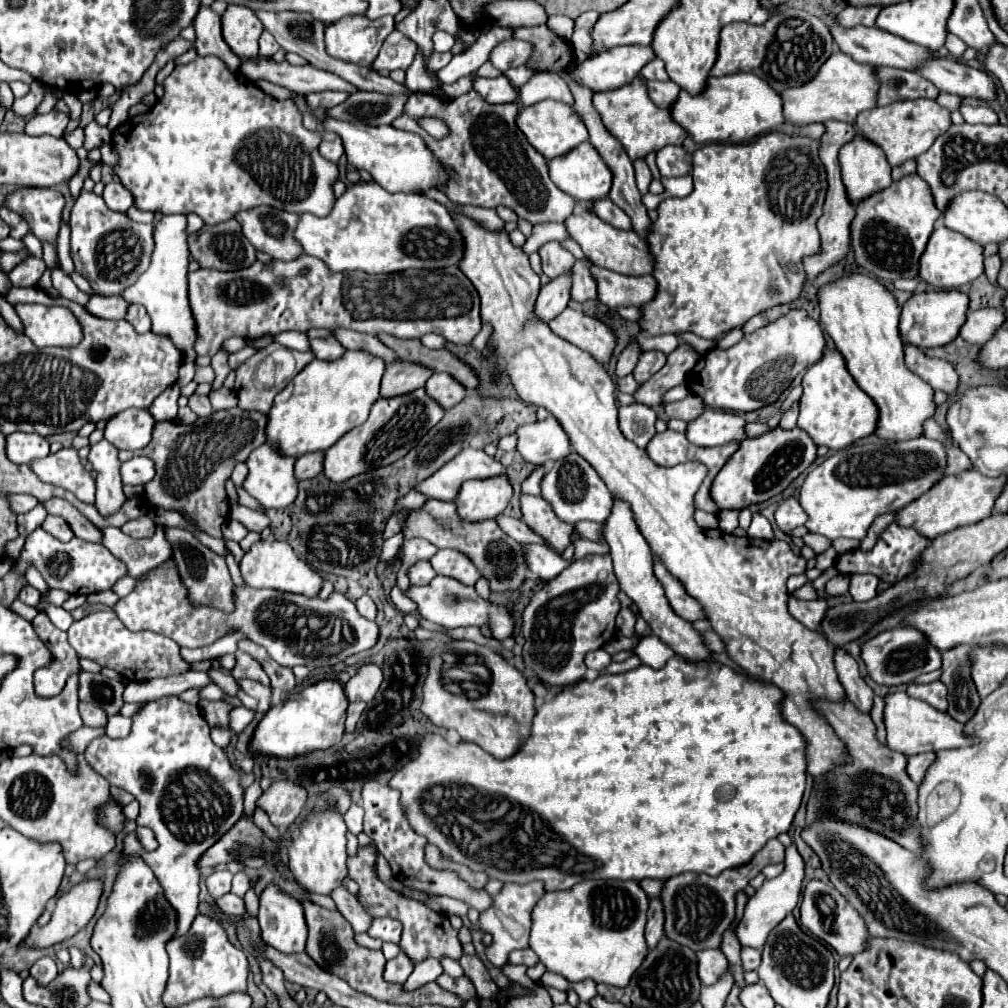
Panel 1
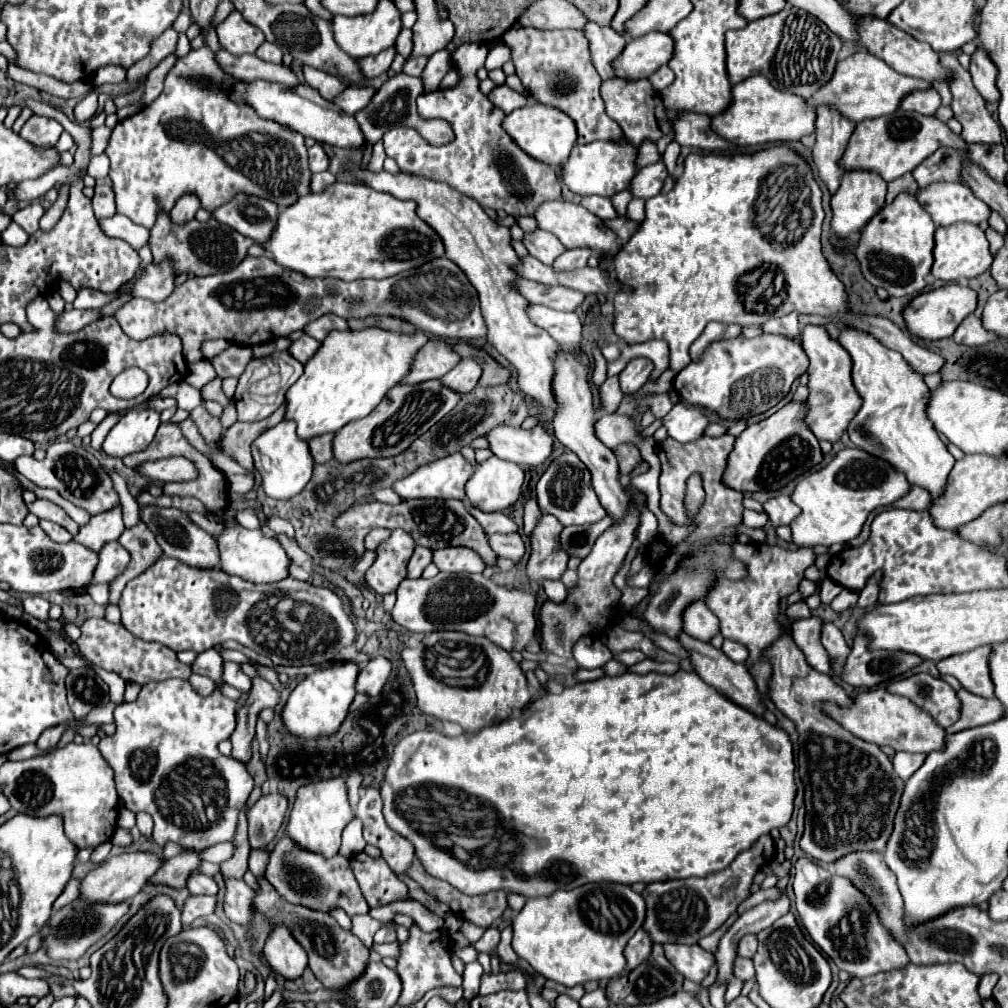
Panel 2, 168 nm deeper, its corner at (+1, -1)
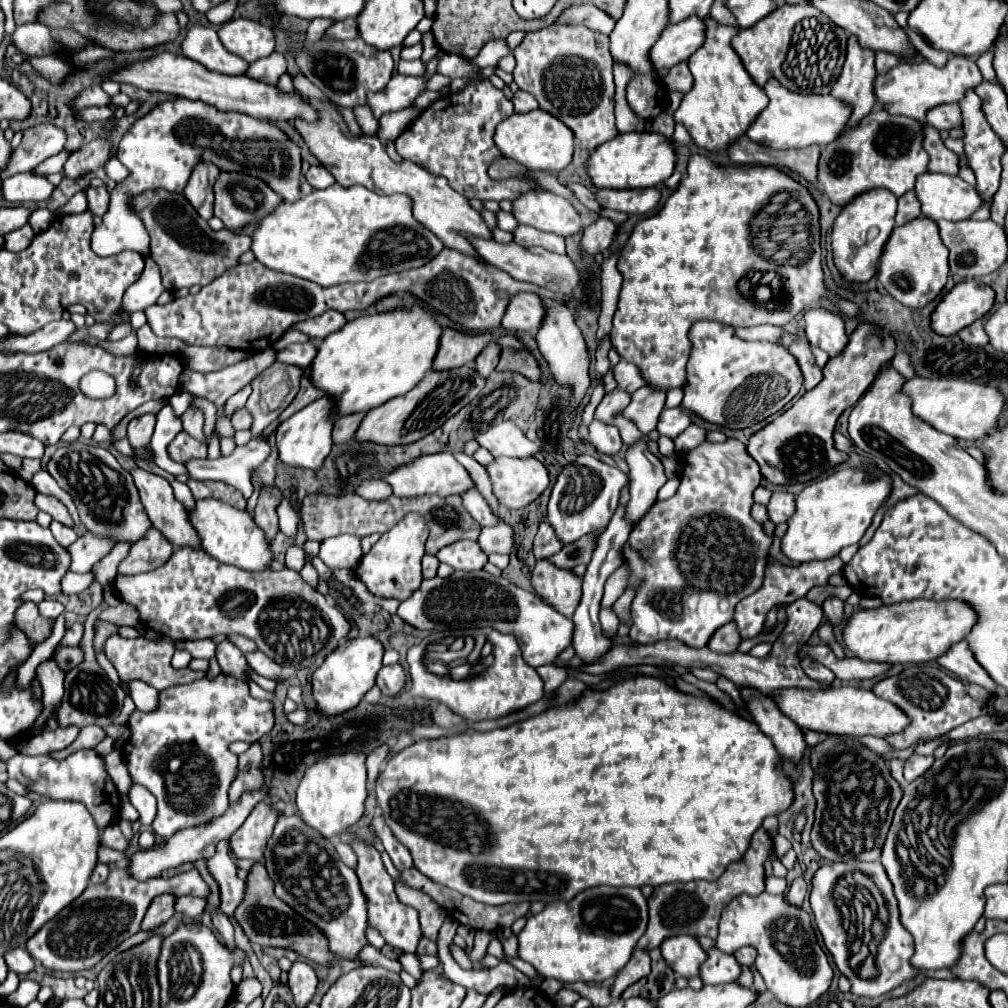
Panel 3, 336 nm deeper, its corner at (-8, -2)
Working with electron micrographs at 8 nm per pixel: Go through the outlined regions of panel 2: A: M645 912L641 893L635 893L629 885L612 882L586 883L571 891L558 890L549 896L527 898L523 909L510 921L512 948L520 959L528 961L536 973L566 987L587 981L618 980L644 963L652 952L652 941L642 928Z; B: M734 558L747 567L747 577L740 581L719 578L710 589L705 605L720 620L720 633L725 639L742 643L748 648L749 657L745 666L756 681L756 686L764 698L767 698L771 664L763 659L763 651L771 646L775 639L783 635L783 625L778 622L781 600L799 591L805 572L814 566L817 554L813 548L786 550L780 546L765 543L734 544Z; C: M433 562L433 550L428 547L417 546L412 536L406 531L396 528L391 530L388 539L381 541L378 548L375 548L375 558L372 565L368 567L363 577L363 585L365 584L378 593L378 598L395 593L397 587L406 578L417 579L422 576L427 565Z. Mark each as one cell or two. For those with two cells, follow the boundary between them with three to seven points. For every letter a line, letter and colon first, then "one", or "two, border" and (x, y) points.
A: two, border (641, 928), (627, 941), (623, 948), (623, 956), (625, 958), (624, 970), (626, 972)
B: one
C: two, border (417, 546), (412, 551), (406, 565), (407, 577)

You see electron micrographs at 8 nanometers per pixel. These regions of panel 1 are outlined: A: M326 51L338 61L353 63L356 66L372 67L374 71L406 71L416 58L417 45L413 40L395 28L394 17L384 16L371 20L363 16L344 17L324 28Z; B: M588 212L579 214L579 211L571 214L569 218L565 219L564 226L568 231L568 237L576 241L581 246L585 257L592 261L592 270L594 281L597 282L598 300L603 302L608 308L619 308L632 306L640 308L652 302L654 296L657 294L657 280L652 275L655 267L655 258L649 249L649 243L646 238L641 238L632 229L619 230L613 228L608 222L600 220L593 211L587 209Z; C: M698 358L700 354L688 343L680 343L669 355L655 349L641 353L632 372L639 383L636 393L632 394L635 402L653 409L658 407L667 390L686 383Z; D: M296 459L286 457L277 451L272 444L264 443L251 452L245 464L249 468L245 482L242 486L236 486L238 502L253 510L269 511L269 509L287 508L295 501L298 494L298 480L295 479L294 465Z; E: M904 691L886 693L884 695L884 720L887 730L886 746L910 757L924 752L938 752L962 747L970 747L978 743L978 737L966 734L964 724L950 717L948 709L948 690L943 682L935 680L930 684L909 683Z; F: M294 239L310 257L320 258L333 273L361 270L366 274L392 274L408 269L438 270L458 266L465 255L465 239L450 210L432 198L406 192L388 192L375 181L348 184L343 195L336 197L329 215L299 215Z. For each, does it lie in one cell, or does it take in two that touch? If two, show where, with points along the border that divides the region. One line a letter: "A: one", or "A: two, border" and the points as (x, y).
A: two, border (396, 29), (380, 45), (378, 54), (371, 64), (372, 66)
B: two, border (592, 265), (599, 265), (627, 275), (651, 275)
C: two, border (667, 355), (664, 364), (651, 377), (639, 385)
D: two, border (242, 485), (252, 497), (263, 508)
E: two, border (906, 690), (912, 697), (923, 699), (938, 709), (945, 711)
F: one

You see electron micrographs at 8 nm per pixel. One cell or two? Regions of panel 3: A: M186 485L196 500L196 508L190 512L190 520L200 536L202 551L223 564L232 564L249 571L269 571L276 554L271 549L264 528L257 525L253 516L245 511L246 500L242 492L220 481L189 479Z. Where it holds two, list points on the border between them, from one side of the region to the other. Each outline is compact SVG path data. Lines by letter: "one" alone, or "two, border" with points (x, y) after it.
A: two, border (196, 500), (212, 497), (244, 511)

